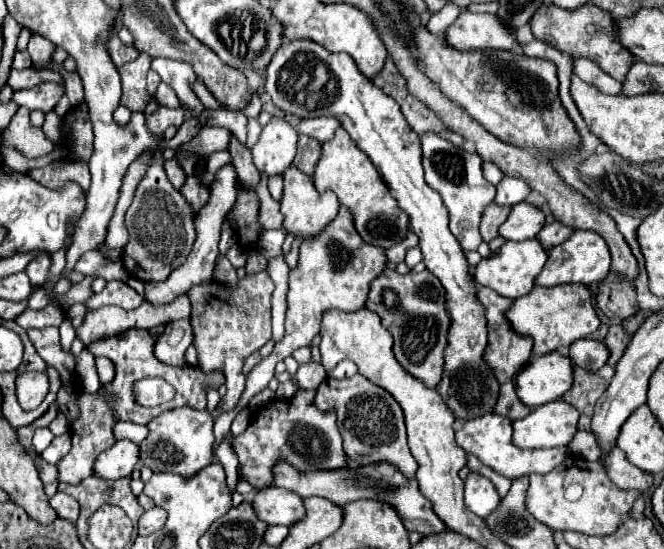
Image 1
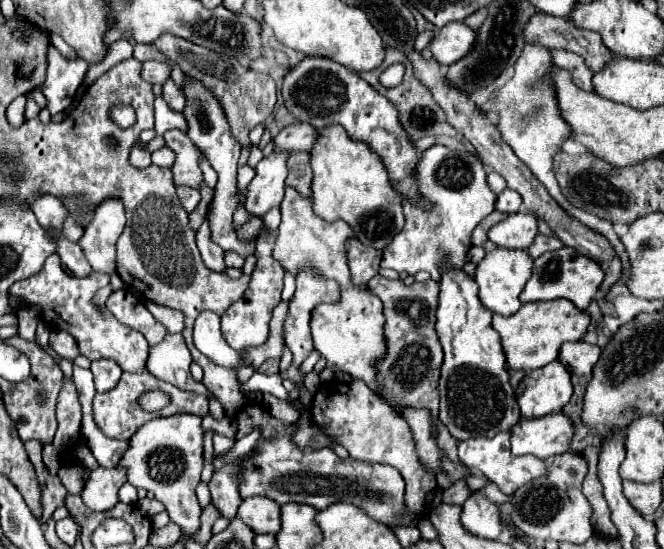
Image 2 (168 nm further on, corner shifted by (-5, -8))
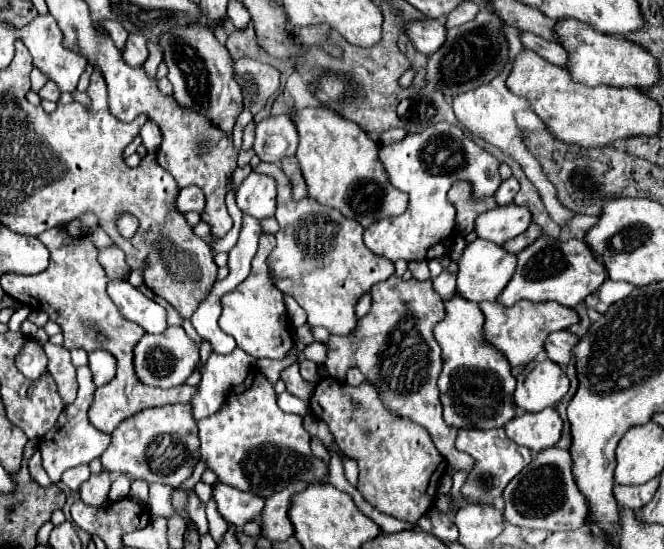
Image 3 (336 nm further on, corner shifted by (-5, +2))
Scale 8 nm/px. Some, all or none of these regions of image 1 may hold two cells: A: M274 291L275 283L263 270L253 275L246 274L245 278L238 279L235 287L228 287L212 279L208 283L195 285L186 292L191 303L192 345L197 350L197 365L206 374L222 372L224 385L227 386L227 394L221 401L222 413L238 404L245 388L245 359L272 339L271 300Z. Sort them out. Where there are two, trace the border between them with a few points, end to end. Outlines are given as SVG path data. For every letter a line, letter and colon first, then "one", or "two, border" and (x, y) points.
A: one

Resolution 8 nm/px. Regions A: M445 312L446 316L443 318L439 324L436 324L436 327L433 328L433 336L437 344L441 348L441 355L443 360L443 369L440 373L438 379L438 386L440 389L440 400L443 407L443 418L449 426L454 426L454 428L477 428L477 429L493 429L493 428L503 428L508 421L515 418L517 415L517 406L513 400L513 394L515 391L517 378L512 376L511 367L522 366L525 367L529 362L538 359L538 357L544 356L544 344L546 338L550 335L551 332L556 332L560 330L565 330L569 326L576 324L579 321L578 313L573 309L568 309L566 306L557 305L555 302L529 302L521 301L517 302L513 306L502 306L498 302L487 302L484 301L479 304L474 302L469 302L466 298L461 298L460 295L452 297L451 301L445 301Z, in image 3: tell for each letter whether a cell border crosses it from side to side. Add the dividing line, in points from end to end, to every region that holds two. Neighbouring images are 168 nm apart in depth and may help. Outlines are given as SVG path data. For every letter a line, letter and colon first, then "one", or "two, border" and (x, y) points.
A: two, border (479, 305), (478, 307), (483, 315), (481, 331), (483, 338), (505, 357), (510, 367)

